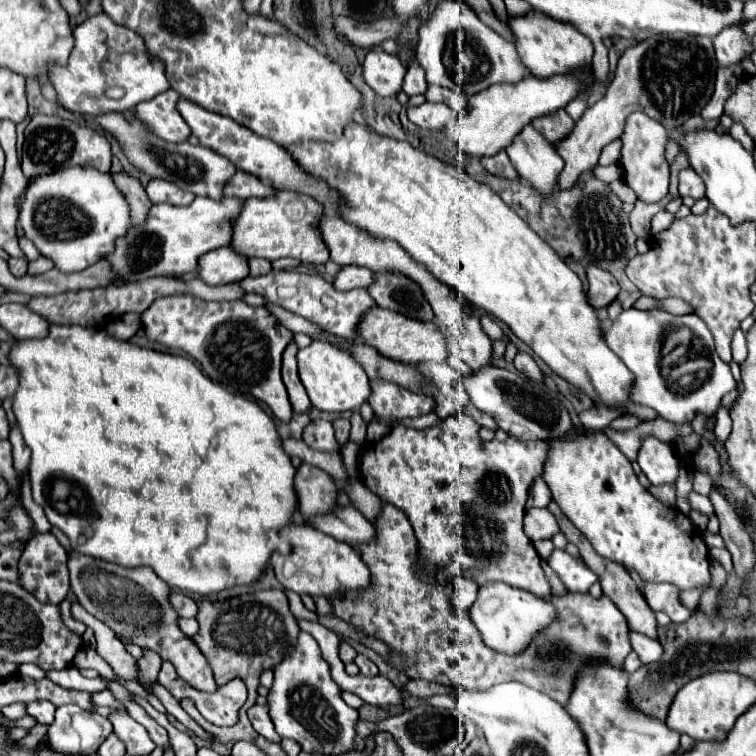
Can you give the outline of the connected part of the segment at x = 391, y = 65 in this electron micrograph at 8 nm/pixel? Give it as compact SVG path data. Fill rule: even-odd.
M370 50L362 64L362 76L378 96L388 98L400 92L406 68L392 54L386 54L382 50Z

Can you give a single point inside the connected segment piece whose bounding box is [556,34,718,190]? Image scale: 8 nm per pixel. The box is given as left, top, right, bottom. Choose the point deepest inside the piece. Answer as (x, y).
(666, 77)

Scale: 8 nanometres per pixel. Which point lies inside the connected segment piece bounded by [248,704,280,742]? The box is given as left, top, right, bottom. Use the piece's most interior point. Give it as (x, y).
(258, 715)

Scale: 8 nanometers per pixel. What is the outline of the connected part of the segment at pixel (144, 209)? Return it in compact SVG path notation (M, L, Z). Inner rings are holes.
M114 174L112 178L114 178L114 184L118 186L118 190L126 196L126 200L130 204L132 226L138 226L138 224L146 222L152 202L148 200L144 186L136 178L132 178L128 174Z

